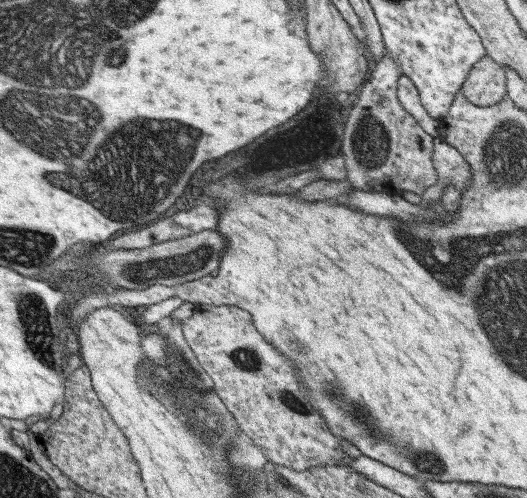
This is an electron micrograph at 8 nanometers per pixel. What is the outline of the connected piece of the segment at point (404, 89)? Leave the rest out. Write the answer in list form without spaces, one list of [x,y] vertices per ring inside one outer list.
[[[400,76],[397,82],[397,94],[402,107],[415,119],[424,131],[433,138],[438,137],[439,120],[430,118],[425,108],[419,102],[419,94],[413,82],[405,76]]]

